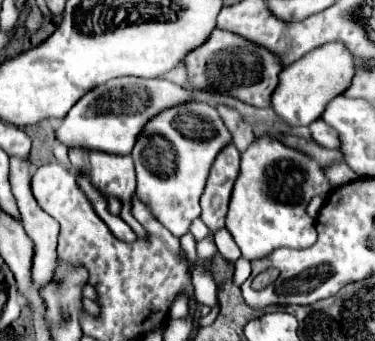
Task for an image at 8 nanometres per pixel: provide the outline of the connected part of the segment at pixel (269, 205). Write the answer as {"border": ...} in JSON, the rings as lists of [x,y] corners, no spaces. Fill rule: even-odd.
{"border":[[[272,135],[256,137],[256,141],[242,153],[226,229],[238,243],[242,257],[248,261],[264,257],[278,247],[308,249],[316,243],[316,229],[314,219],[306,213],[306,205],[316,195],[330,195],[332,189],[334,185],[326,179],[318,161],[302,151],[286,147]]]}

